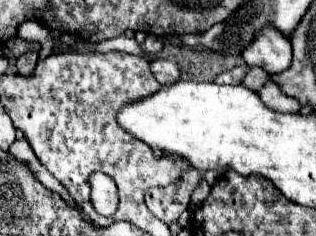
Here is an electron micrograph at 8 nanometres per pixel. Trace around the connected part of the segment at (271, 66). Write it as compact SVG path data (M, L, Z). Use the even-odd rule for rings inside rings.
M265 27L257 37L257 43L245 51L243 59L249 67L261 67L269 75L277 75L291 67L291 43L279 31Z

